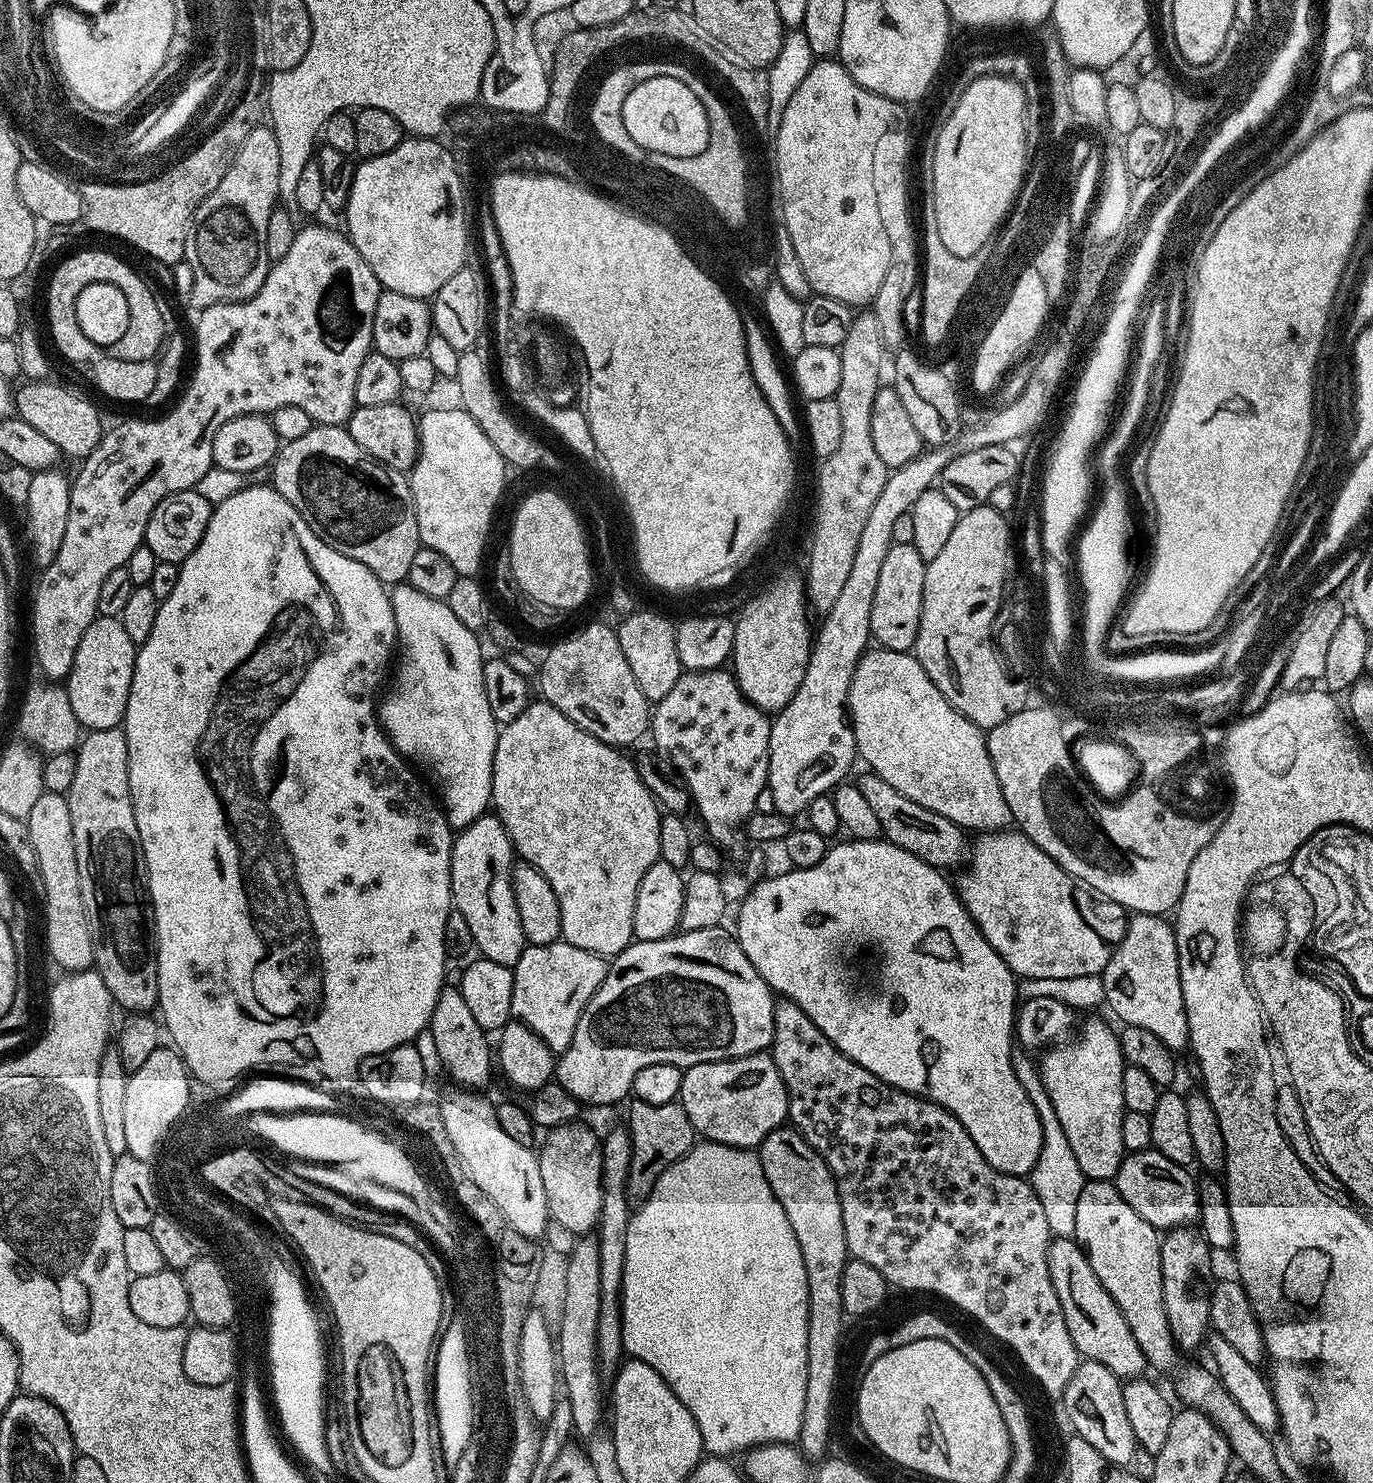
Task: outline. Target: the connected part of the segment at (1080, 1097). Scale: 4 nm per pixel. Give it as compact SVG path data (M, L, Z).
M1088 1020L1073 1048L1052 1046L1043 1053L1044 1061L1038 1064L1040 1081L1066 1130L1066 1142L1078 1158L1085 1181L1111 1181L1125 1158L1122 1146L1122 1118L1125 1106L1122 1102L1122 1074L1125 1070L1124 1055L1120 1049L1120 1037L1108 1024L1100 1020Z

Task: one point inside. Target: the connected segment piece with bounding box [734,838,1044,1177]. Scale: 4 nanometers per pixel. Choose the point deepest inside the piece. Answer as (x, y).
(874, 945)

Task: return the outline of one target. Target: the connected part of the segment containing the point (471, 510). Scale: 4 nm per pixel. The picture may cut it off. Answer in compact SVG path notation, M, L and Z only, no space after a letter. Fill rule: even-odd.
M459 406L432 408L418 420L420 452L410 473L421 545L438 550L461 576L476 576L492 511L504 492L506 465L478 422Z

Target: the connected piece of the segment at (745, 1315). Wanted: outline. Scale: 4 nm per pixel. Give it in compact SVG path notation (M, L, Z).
M696 1142L692 1148L678 1162L674 1162L662 1174L662 1178L658 1178L658 1182L654 1186L654 1190L650 1194L650 1198L646 1198L644 1204L639 1205L632 1213L632 1221L630 1222L630 1230L626 1230L626 1266L622 1274L622 1290L620 1291L620 1309L622 1310L622 1342L624 1343L624 1351L631 1359L646 1362L646 1366L650 1366L654 1370L658 1370L658 1374L666 1382L666 1386L670 1386L670 1390L678 1398L678 1402L682 1402L682 1406L686 1406L686 1410L690 1410L690 1414L694 1418L694 1422L698 1426L698 1430L702 1434L702 1442L705 1449L713 1457L732 1458L737 1454L743 1454L749 1448L757 1444L786 1444L795 1441L800 1435L800 1427L802 1426L802 1406L806 1398L806 1354L808 1353L808 1279L806 1278L806 1266L802 1262L802 1250L798 1250L798 1238L794 1238L794 1230L790 1230L790 1222L786 1218L786 1210L782 1210L782 1202L778 1202L778 1198L774 1198L774 1190L770 1190L770 1182L766 1182L766 1178L762 1174L762 1166L760 1165L759 1155L755 1151L747 1148L735 1148L734 1146L726 1146L725 1144L714 1144L711 1142Z

